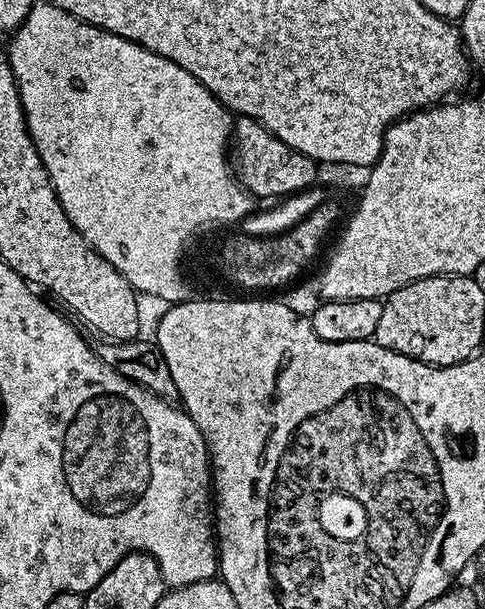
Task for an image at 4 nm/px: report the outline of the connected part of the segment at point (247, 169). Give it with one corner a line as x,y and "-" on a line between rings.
241,117
231,127
231,170
250,195
258,200
277,201
314,186
318,182
319,164
299,153
299,149
291,149
291,145
279,141
262,123

